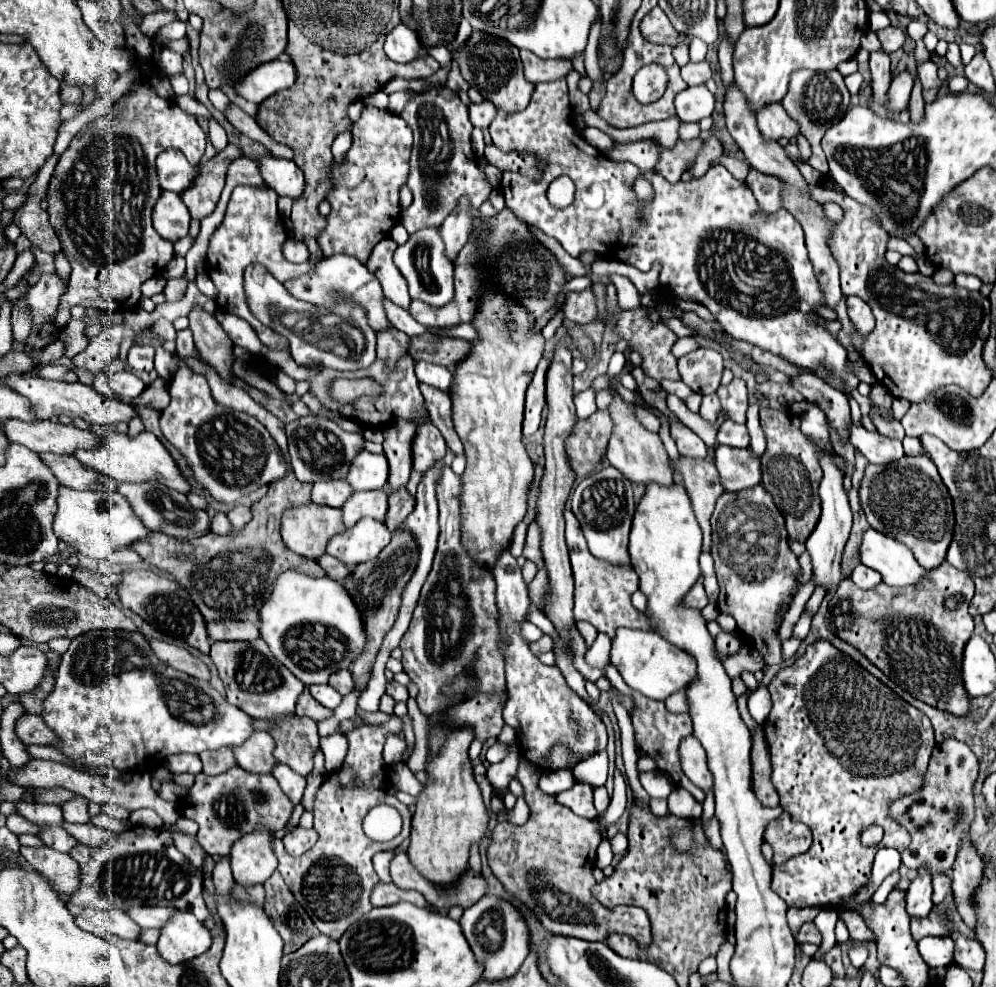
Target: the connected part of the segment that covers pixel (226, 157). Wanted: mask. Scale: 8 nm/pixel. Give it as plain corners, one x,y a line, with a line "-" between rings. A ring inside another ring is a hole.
228,144
212,160
200,164
192,186
180,194
180,198
184,200
184,204
190,210
192,218
202,220
204,216
208,216
214,210
214,206
220,198
220,192
224,188
222,174
226,172
226,162
240,158
240,156
242,156
242,152
236,146

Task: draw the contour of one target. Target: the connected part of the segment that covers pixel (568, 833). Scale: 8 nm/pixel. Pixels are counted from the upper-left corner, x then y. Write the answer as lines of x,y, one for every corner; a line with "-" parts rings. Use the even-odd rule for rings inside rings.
524,756
520,758
514,778
524,788
524,800
530,806
530,818
522,826
516,826
510,822
500,822
494,828
492,842
488,846
488,862
490,862
494,876
504,884
508,896
522,902
528,910
532,910
534,916
540,920
540,924
552,934
574,936
580,940
600,940
600,942
604,942
610,934
628,934
634,940
638,940
640,946
648,946
650,944
650,918
648,918
646,910
640,910
636,906
606,908
592,894
592,888
596,886
592,868
594,868
594,860
596,860
596,848
602,840
596,820
586,820
586,818
576,816
570,808
558,804
554,796
542,792
538,788
540,774
542,774
542,770
536,764
532,764

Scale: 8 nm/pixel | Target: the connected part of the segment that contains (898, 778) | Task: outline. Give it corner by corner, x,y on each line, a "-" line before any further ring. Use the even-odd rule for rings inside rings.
818,640
814,644
810,644
806,648
806,654
800,656
792,666
788,668
782,668
770,682
768,686
770,694
772,694
772,712
770,716
766,718
764,722
764,736
766,736
766,742
770,746
770,754
772,754
772,782
776,782
776,790
780,794
780,806
784,812
790,814
790,818
794,822
802,822
806,824
810,830
812,830
812,836
814,836
814,842
810,846
808,852
804,852
802,856
798,858
790,858
790,862
784,862
784,864
776,864
774,866
774,872
772,872
772,890
788,904
788,906
796,906
796,908
806,908
806,906
820,906
820,908
840,908
844,906
844,902
862,886
868,882
870,878
870,870
872,870
872,862
874,862
874,856
880,848
896,848
898,852
904,852
908,846
910,846
910,834
904,826
898,826
890,816
888,816
888,810
886,806
902,796
902,794
908,794
908,792
914,792
918,790
918,786
922,784
922,774
926,772
926,766
928,766
928,760
930,760
930,754
932,754
932,748
936,746
934,742
934,730
932,730
932,724
930,720
924,716
924,712
916,710
914,706
910,706
908,702
904,702
896,692
892,692
886,684
882,684
878,678
874,678
870,672
862,670
860,664
856,664
852,658
844,656
842,652
838,652
830,642
826,640
-
836,744
842,746
842,752
836,756
-
870,824
878,824
884,828
884,838
878,846
874,848
864,848
860,844
860,832
870,826

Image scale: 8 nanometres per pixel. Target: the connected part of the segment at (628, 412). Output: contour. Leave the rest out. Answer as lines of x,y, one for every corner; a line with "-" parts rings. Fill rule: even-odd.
620,394
614,396
614,402
608,406
608,410
612,412
614,418
614,432
606,450
606,458
610,460
610,464
614,468
618,468
630,482
634,484
644,484
648,486
650,482
662,484
662,486
670,486
674,482
672,474
672,466
670,466
670,458
664,450
664,444
660,440
658,434
646,430
634,416
634,406
626,404

